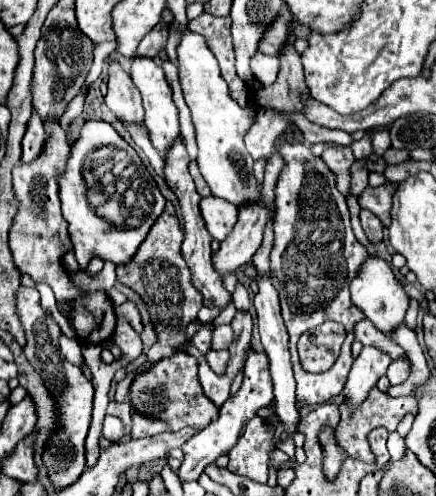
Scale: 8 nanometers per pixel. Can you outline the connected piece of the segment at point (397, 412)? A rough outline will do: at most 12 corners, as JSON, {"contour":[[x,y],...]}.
{"contour":[[371,388],[356,409],[339,406],[339,444],[351,458],[373,464],[367,432],[417,412],[417,398],[393,398]]}

